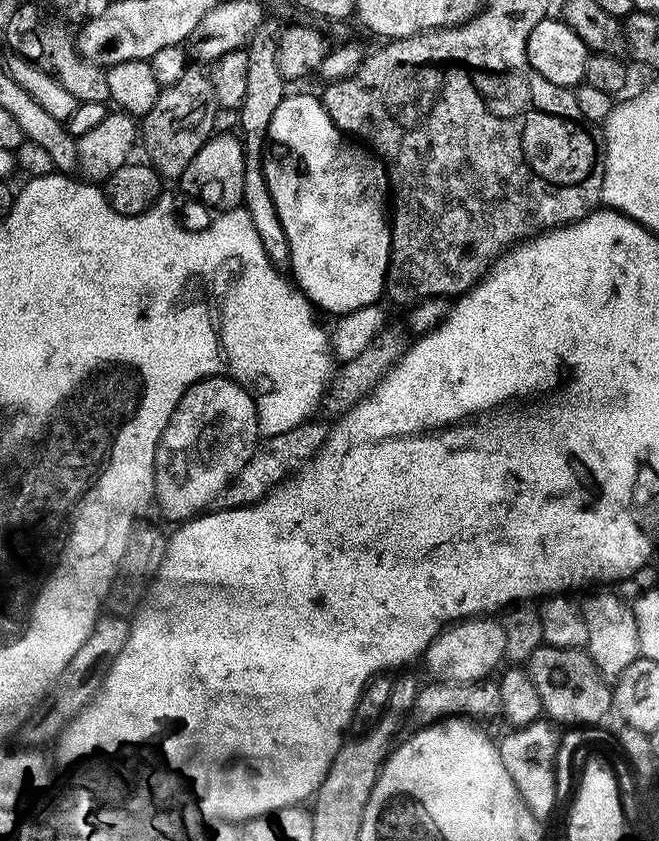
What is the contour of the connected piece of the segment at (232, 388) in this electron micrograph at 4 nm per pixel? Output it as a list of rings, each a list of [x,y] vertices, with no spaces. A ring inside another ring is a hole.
[[[205,378],[189,386],[178,398],[165,423],[156,451],[156,486],[163,503],[177,514],[207,505],[217,490],[225,487],[243,469],[258,447],[256,420],[244,393],[235,384],[219,378]]]

